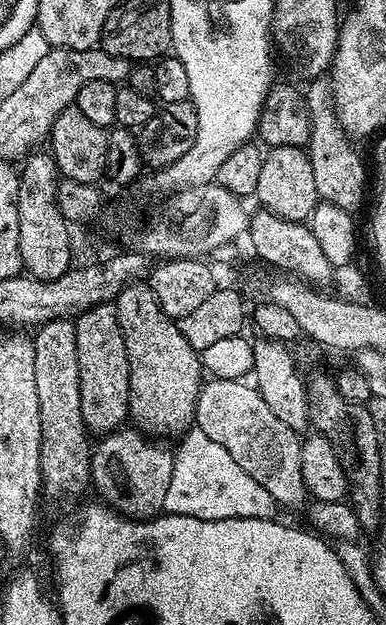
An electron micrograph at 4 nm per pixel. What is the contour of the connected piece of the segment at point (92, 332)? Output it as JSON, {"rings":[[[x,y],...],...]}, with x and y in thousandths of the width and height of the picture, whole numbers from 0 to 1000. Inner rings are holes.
{"rings":[[[267,483],[192,510],[199,538],[199,589],[210,621],[210,666],[228,690],[275,698],[316,683],[334,669],[339,616],[334,570],[324,563],[324,538],[285,483]]]}

